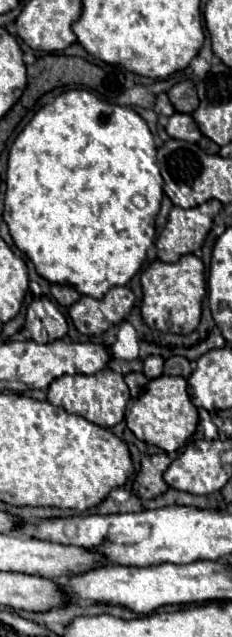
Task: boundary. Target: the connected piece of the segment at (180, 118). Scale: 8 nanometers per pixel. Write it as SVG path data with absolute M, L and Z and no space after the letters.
M176 112L174 116L168 118L166 132L168 132L168 136L172 136L176 140L186 140L186 142L200 142L200 138L202 138L194 118L190 114L182 114L182 112Z

